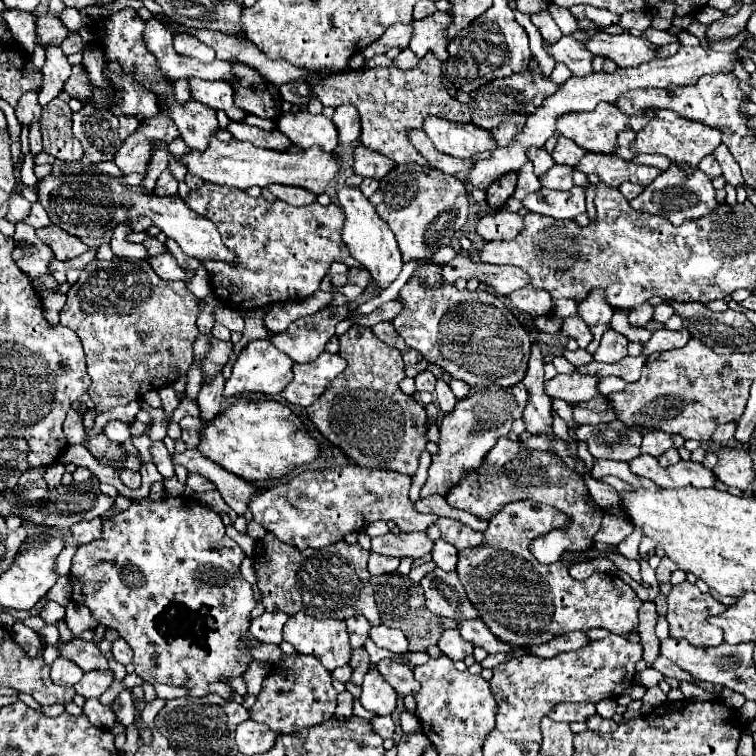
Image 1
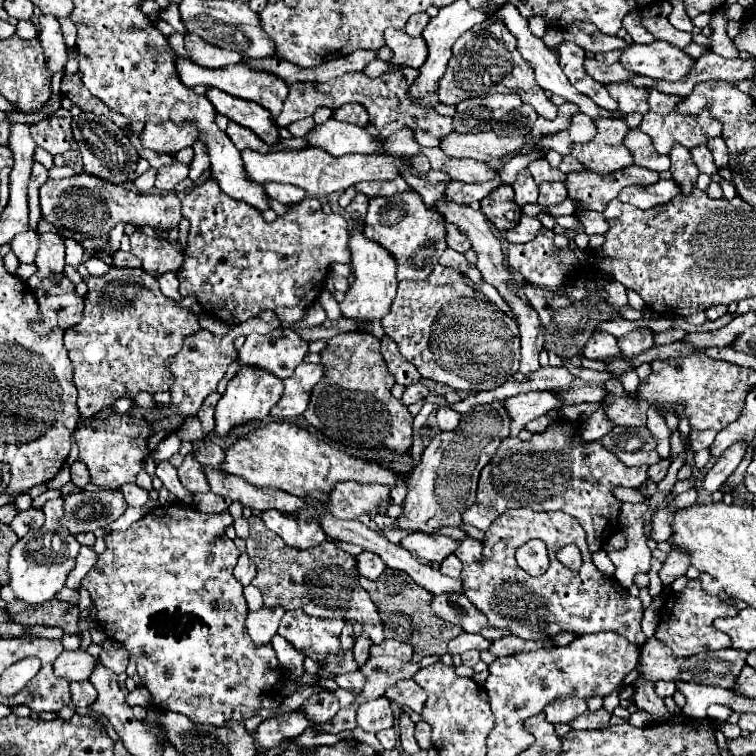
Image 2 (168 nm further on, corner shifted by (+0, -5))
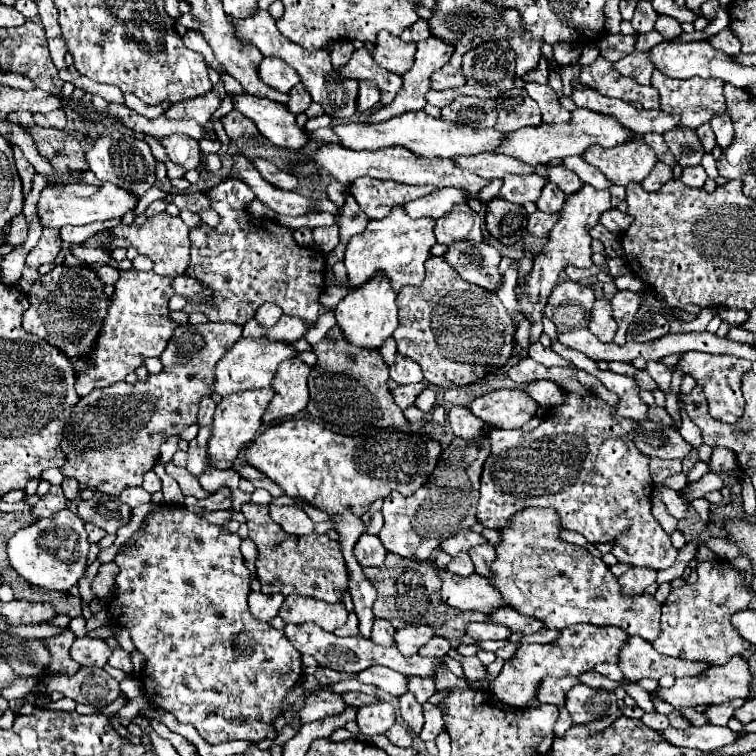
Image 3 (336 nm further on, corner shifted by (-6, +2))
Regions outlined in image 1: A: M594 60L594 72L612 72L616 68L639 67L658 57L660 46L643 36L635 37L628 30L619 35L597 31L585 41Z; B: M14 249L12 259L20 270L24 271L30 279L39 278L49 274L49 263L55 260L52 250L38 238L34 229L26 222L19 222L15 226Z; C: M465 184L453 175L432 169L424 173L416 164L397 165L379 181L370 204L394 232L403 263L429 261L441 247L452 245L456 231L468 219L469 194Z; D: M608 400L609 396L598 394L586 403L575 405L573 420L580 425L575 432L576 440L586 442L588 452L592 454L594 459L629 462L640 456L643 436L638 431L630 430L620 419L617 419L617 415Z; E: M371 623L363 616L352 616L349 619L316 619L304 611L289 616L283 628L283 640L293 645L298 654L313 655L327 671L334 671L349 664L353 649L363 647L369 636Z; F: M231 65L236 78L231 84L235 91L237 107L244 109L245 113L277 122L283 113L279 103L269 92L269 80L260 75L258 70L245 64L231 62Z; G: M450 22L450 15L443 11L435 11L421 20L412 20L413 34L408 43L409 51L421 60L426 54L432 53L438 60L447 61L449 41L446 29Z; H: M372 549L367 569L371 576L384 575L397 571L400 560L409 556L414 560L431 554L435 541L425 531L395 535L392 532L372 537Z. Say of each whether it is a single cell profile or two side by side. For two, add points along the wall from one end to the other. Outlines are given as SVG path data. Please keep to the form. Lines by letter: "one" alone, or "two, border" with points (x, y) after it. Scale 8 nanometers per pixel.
A: two, border (594, 56), (601, 55), (610, 58), (617, 67)
B: one
C: one
D: two, border (617, 419), (598, 424), (587, 423), (580, 426)
E: two, border (345, 620), (348, 640), (352, 649)
F: one
G: one
H: two, border (371, 550), (386, 555), (400, 559)

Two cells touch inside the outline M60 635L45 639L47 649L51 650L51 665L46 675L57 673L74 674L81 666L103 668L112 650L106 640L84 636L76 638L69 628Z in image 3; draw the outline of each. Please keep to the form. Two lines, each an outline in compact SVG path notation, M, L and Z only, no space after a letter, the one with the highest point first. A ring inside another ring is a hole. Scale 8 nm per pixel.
M64 628L60 635L45 639L47 649L51 650L51 665L46 675L57 673L74 674L81 665L70 656L70 650L74 640L77 639L69 628Z
M89 636L75 639L70 650L72 659L84 667L103 668L111 654L112 650L106 640Z

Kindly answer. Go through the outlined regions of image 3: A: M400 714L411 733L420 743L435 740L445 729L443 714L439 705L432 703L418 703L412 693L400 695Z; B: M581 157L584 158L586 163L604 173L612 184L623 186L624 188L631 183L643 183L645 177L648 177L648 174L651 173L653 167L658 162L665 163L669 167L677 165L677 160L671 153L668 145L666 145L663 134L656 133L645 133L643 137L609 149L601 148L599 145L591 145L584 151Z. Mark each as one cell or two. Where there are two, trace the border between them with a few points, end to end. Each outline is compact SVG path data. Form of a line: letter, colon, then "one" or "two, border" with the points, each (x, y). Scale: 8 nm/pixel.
A: two, border (422, 704), (424, 722), (417, 737)
B: two, border (642, 137), (651, 149), (659, 161)

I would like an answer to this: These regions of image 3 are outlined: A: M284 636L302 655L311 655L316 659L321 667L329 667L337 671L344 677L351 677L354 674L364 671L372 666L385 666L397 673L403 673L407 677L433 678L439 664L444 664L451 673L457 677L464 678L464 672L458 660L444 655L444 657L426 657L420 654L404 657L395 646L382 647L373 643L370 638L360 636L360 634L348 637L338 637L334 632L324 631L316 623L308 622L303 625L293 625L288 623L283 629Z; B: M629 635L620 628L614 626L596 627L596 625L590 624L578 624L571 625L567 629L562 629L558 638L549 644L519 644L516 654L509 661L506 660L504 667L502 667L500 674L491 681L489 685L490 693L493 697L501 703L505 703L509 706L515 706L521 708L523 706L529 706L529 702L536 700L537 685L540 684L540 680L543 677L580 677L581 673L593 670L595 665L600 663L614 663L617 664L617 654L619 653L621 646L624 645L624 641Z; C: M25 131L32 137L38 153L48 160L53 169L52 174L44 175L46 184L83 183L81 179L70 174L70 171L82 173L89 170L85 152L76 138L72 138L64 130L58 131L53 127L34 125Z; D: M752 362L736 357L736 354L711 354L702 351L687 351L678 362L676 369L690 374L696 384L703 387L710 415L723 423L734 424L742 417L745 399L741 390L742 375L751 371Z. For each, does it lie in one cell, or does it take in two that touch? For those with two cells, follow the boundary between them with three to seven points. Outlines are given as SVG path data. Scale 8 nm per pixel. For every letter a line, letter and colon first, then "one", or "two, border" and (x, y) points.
A: one
B: one
C: one
D: one

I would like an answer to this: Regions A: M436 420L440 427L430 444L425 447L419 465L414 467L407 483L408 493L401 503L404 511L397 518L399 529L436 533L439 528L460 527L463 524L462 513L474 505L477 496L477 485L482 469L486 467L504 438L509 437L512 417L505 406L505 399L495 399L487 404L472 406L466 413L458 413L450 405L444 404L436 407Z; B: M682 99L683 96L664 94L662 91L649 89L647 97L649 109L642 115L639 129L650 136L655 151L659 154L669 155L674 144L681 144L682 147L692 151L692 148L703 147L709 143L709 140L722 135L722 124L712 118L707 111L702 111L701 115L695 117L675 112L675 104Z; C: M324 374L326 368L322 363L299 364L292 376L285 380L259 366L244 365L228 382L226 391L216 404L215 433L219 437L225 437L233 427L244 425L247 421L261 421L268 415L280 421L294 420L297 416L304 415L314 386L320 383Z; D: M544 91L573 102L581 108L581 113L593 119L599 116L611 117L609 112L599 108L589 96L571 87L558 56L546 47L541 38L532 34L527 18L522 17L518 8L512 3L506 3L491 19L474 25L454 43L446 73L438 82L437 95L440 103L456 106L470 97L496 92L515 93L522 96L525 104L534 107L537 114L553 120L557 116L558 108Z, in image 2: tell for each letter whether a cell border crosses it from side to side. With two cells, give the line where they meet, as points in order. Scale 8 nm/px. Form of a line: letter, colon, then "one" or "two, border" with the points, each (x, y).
A: two, border (461, 413), (455, 427), (440, 430)
B: one
C: two, border (284, 380), (283, 392), (269, 411), (270, 414)
D: two, border (491, 19), (499, 18), (515, 38), (517, 51), (533, 69), (535, 81), (543, 91)

